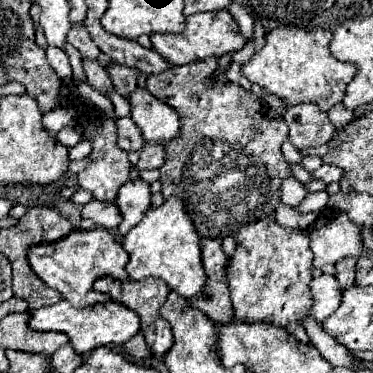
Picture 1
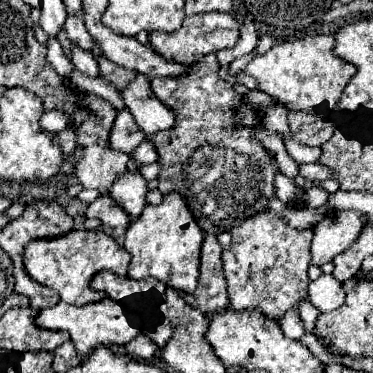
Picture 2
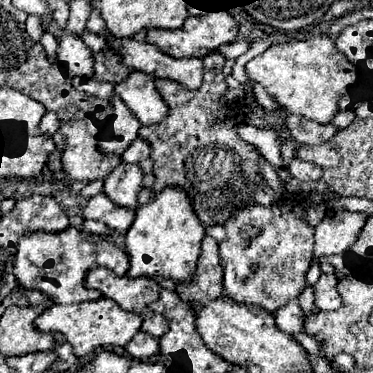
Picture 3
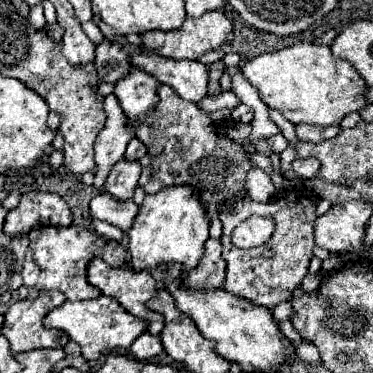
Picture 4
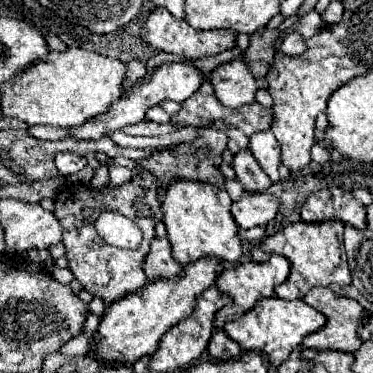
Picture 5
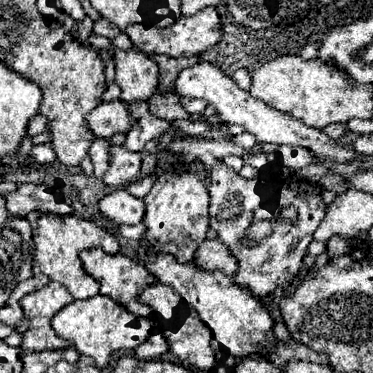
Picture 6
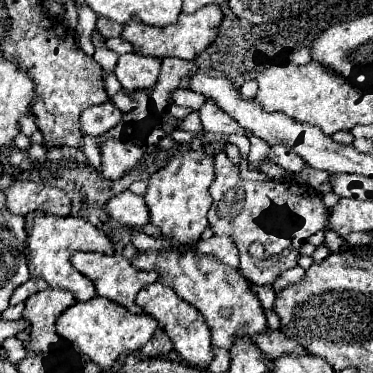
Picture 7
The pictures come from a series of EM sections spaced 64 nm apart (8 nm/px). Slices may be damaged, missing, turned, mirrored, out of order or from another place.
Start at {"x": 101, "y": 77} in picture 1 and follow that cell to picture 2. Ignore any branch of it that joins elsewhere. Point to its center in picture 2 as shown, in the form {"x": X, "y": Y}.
{"x": 85, "y": 61}

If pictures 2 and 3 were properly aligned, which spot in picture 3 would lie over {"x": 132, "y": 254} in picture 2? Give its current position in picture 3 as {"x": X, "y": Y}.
{"x": 131, "y": 256}

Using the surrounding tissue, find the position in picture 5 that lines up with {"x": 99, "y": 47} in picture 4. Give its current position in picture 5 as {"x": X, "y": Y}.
{"x": 273, "y": 47}

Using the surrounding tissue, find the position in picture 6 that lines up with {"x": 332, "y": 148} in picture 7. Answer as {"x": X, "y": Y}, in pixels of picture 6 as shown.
{"x": 330, "y": 144}

